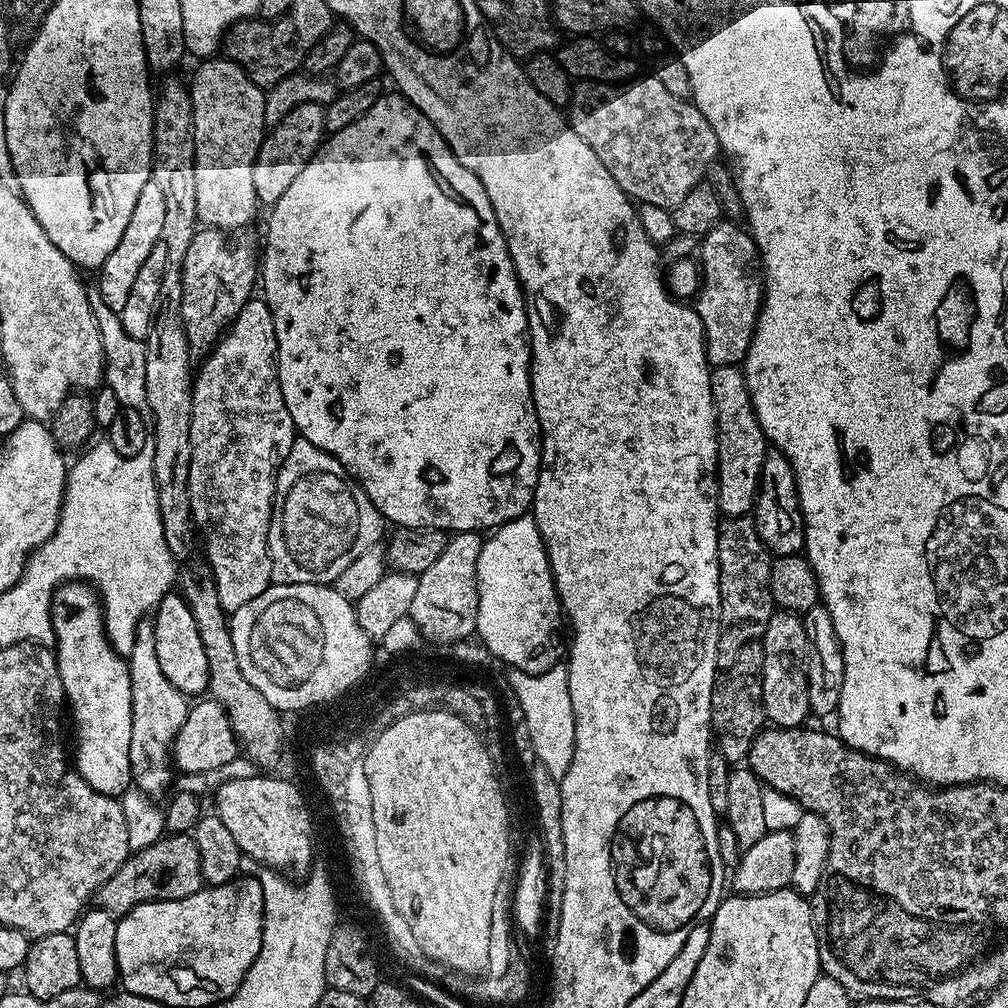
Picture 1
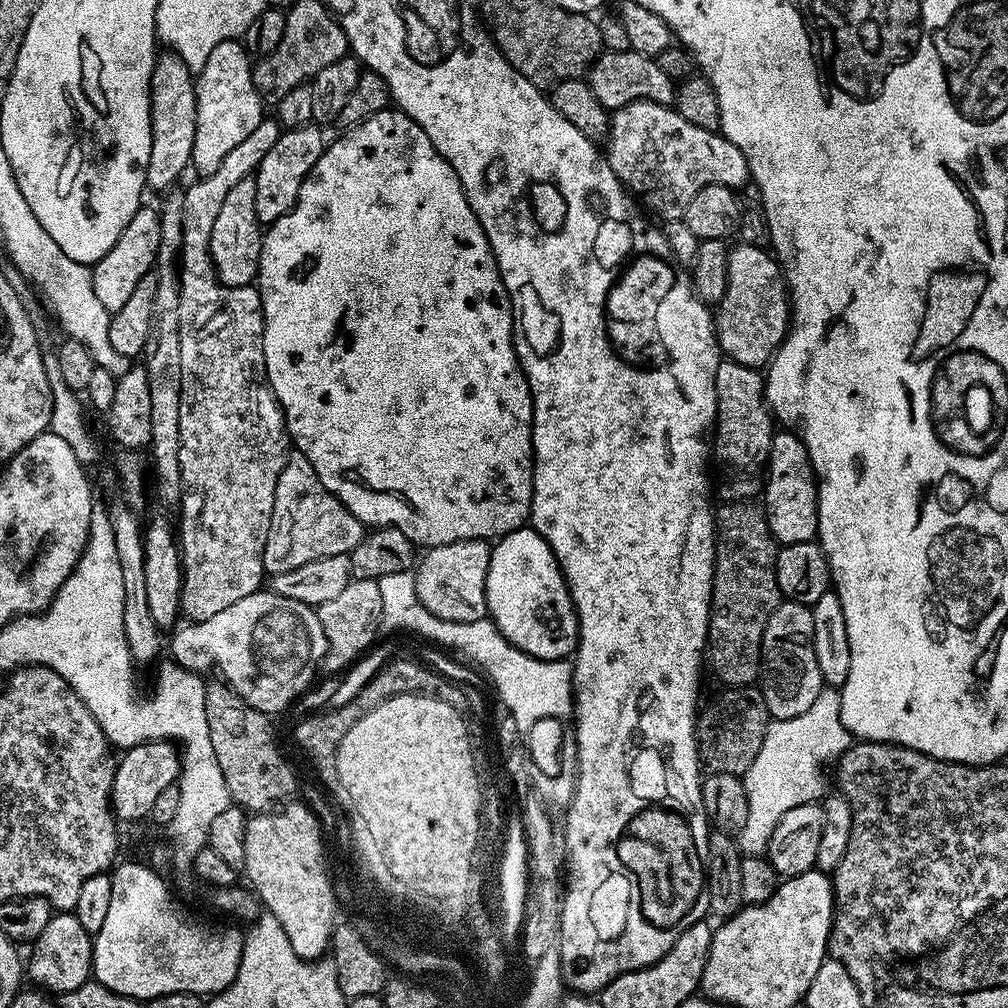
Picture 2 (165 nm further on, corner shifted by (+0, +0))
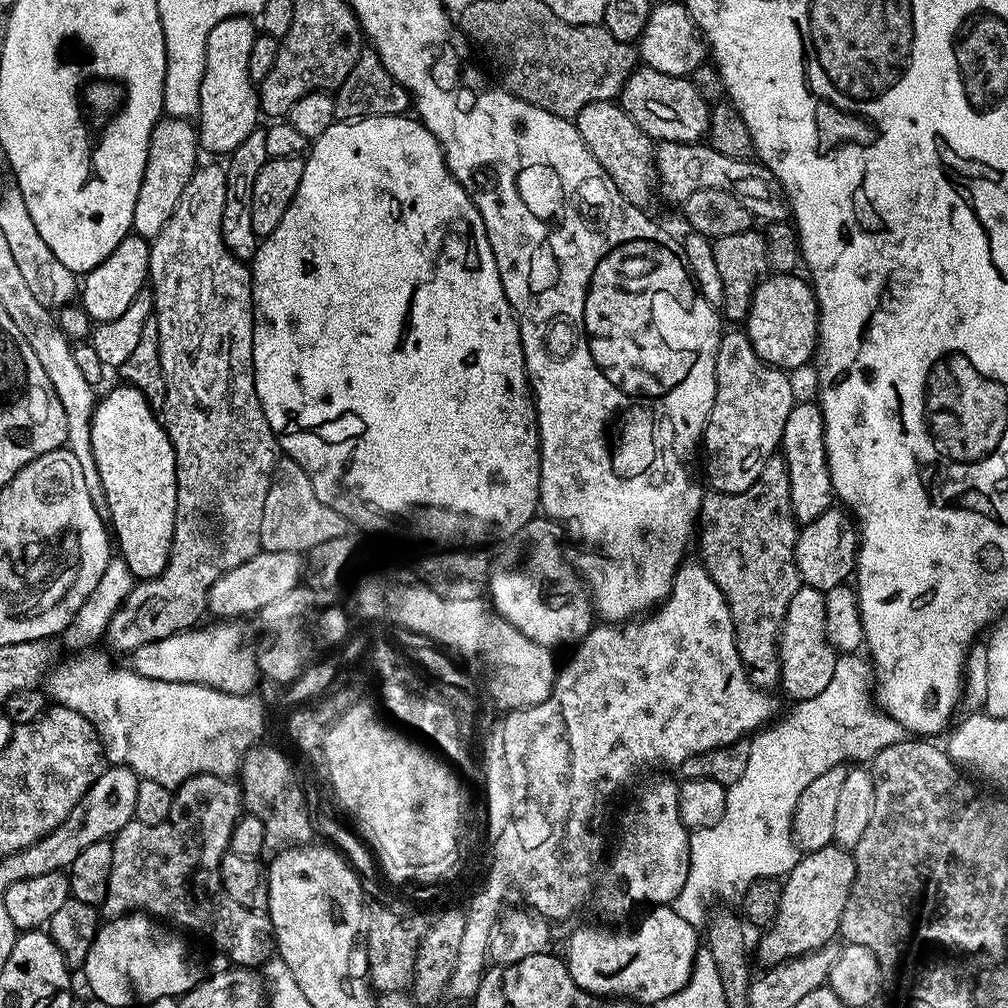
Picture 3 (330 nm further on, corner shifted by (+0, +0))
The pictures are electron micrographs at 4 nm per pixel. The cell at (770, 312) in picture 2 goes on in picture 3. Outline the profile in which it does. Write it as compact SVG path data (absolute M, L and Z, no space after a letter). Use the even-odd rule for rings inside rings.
M778 272L765 275L754 290L747 320L743 321L743 331L748 333L754 346L754 354L775 368L793 370L811 361L816 355L816 339L820 307L816 292L807 279L800 274Z

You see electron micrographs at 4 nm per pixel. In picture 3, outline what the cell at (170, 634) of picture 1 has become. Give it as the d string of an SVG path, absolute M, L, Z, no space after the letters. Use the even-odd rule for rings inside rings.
M131 386L112 388L96 401L90 426L90 442L94 450L94 462L102 478L102 490L106 494L111 533L120 539L120 556L125 569L137 581L157 580L168 565L170 546L174 538L176 521L176 455L161 417L157 415L146 396Z

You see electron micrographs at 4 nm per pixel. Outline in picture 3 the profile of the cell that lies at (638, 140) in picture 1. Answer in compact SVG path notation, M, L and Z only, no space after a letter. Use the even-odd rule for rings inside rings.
M663 141L655 145L656 179L658 181L658 196L676 206L683 205L690 194L703 188L724 188L733 192L743 200L746 210L757 221L764 220L773 224L779 220L788 220L790 209L788 196L783 186L774 178L774 174L764 164L755 159L739 160L726 158L726 154L718 154L707 143L683 144L682 142Z

